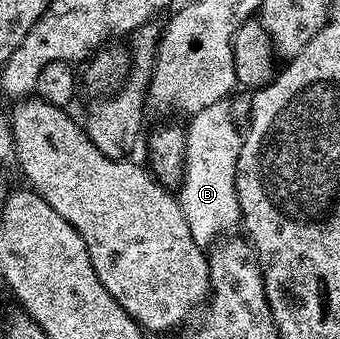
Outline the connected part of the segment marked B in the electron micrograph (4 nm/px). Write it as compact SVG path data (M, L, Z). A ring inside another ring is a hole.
M227 100L196 112L186 121L187 149L183 163L183 178L177 188L177 199L189 222L193 242L211 246L226 237L241 224L237 198L237 158L241 154L241 130L232 120L231 105Z

